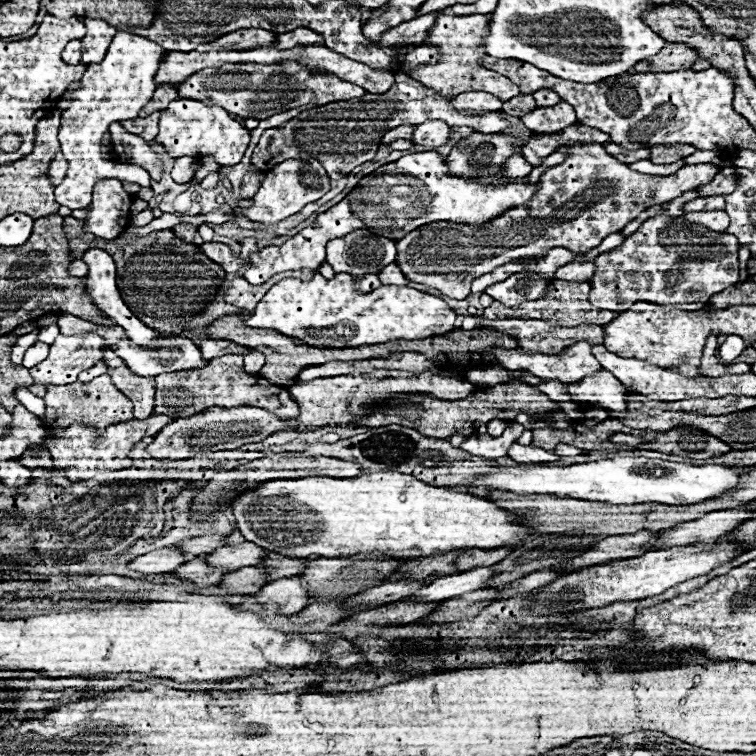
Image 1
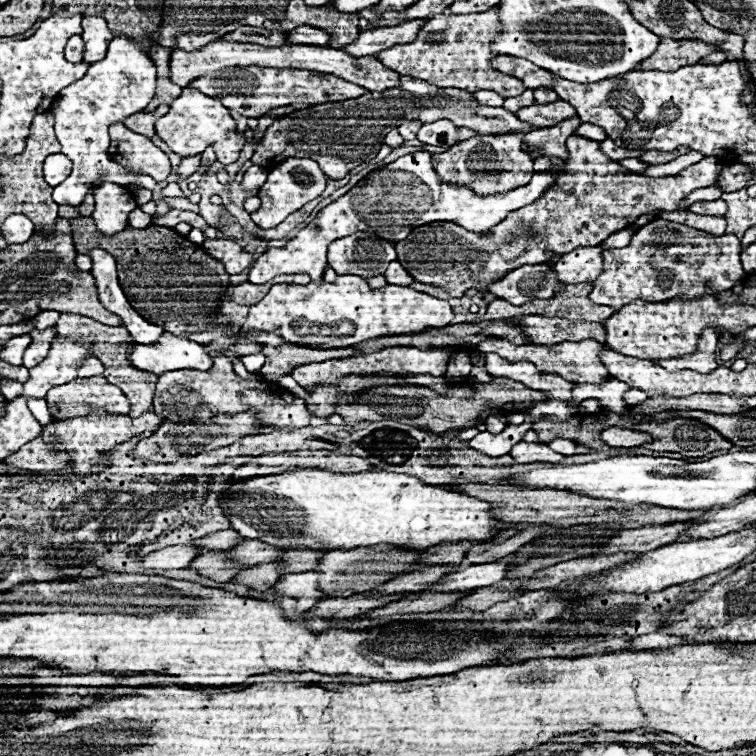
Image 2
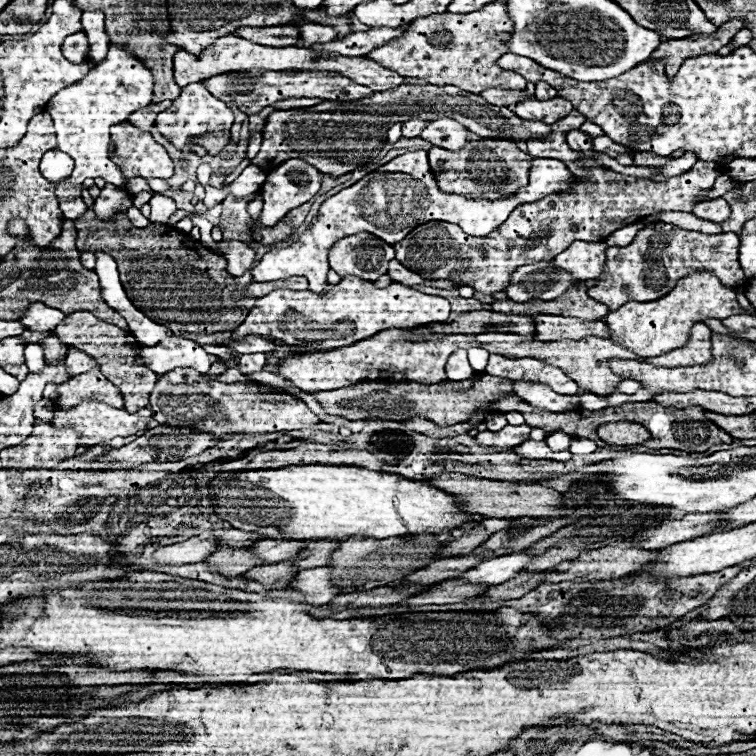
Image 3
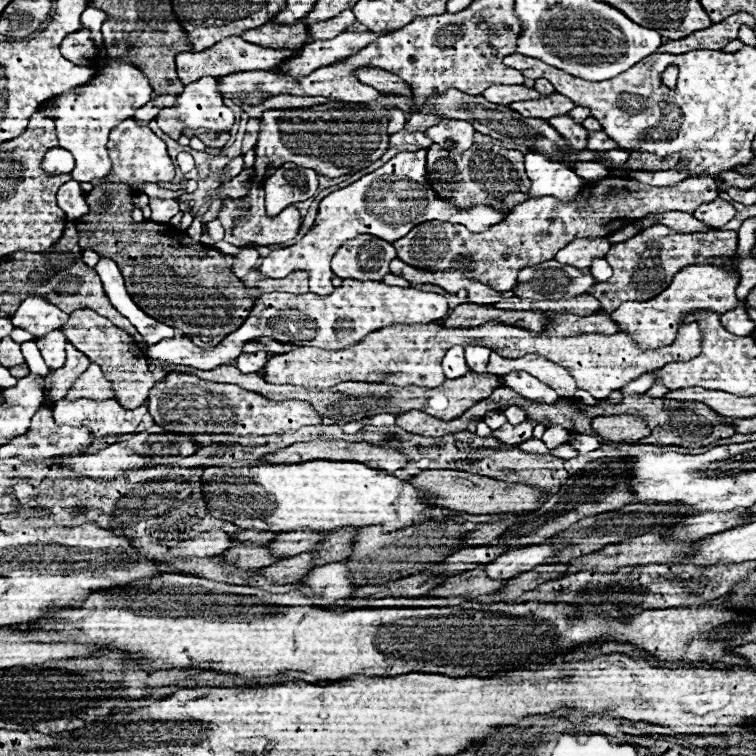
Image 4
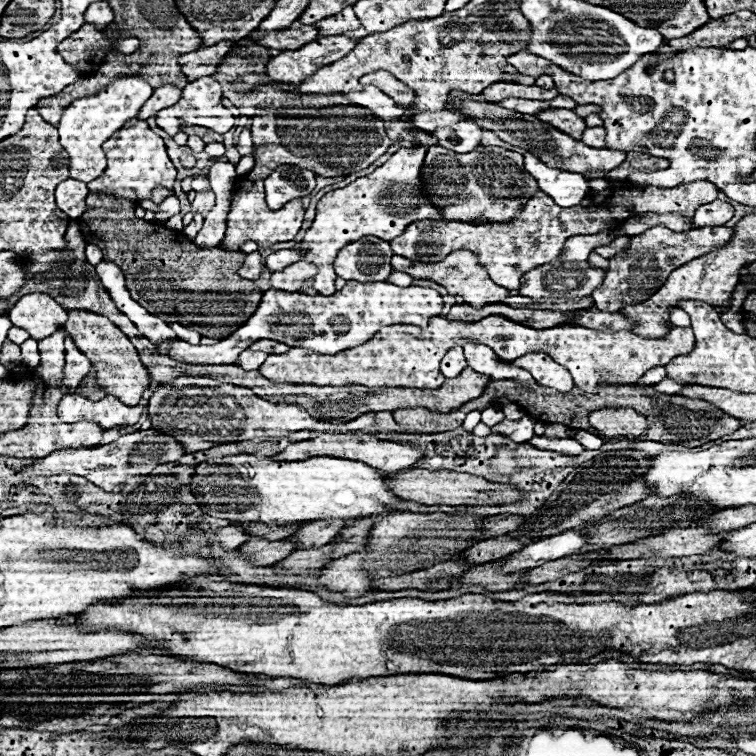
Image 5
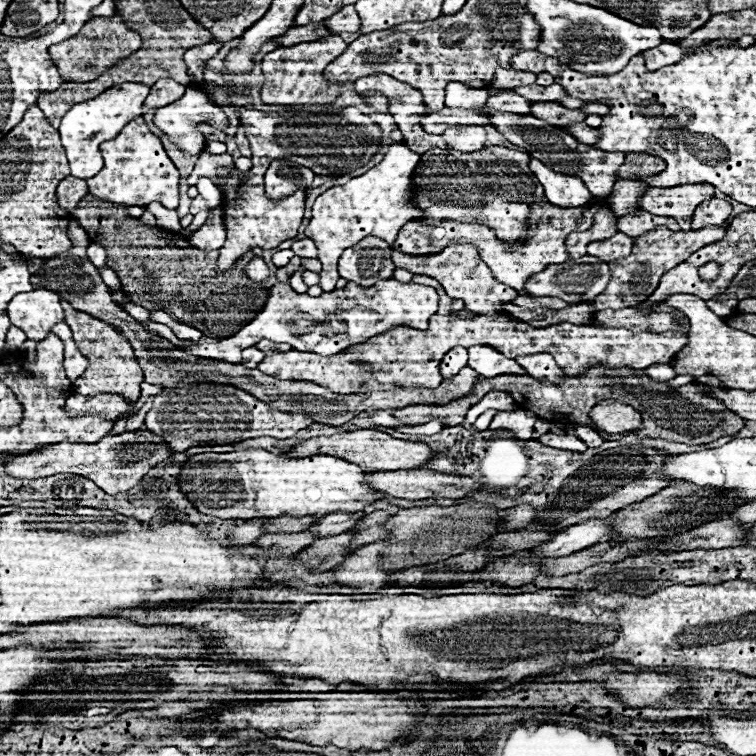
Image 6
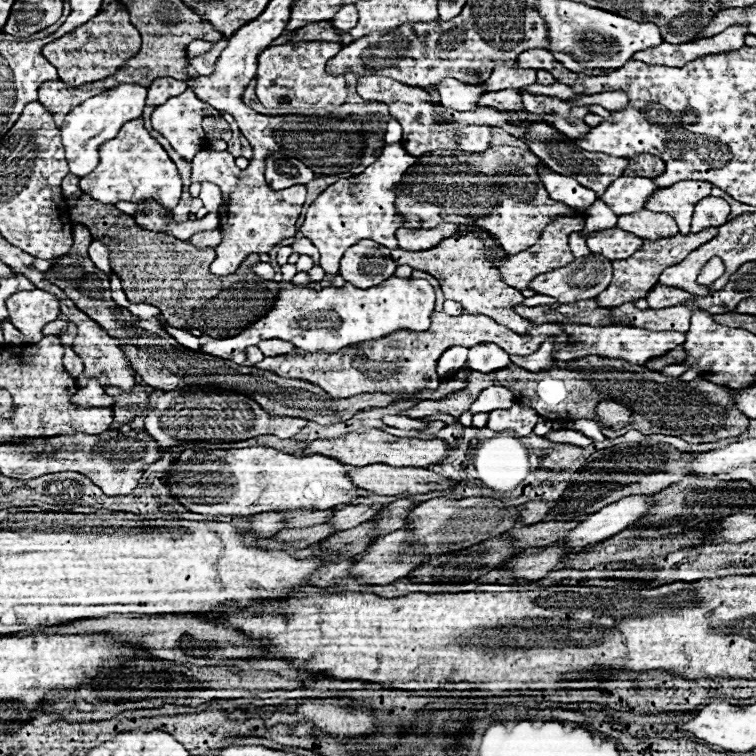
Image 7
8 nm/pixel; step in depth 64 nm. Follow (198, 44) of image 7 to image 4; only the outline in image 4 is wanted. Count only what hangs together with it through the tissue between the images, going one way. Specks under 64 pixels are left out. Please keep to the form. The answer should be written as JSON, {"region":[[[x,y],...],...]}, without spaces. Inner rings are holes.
{"region":[[[240,36],[234,38],[224,38],[220,42],[216,42],[214,46],[202,50],[202,52],[182,52],[176,56],[176,72],[180,82],[186,86],[190,82],[196,82],[198,78],[204,76],[226,76],[230,72],[246,72],[246,70],[274,70],[274,66],[280,66],[282,62],[286,62],[286,58],[290,58],[290,54],[298,54],[298,50],[288,50],[288,48],[264,48],[258,44],[250,44],[246,40],[242,40]]]}

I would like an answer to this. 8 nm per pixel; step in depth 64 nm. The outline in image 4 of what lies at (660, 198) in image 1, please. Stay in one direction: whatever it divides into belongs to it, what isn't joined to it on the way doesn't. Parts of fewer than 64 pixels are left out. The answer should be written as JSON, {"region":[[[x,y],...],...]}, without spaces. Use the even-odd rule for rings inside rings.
{"region":[[[569,114],[556,116],[547,120],[547,122],[554,127],[560,135],[566,138],[566,142],[568,142],[574,150],[586,150],[589,132],[582,124],[577,124]],[[708,174],[686,178],[672,186],[650,186],[630,180],[626,176],[608,176],[598,182],[586,182],[584,190],[572,202],[562,202],[552,196],[530,198],[518,204],[522,206],[522,210],[514,206],[500,224],[492,226],[482,234],[470,234],[462,224],[422,222],[414,226],[404,238],[396,240],[392,246],[396,248],[402,262],[422,270],[448,270],[454,258],[466,258],[470,260],[468,278],[474,278],[476,282],[486,282],[498,292],[508,292],[516,286],[516,272],[520,268],[552,260],[558,250],[562,250],[574,238],[594,240],[600,236],[608,236],[628,226],[630,222],[644,218],[646,214],[662,214],[670,210],[694,212],[700,204],[712,202],[716,198],[716,182]]]}

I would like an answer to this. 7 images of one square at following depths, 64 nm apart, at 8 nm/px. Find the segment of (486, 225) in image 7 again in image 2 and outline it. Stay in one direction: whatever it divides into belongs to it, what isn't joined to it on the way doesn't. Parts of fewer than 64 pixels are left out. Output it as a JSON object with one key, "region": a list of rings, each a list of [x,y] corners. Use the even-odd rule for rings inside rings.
{"region":[[[490,134],[458,142],[458,146],[450,148],[444,154],[434,154],[434,166],[440,178],[452,184],[464,184],[470,186],[476,194],[496,194],[514,190],[518,186],[524,186],[530,182],[534,170],[530,156],[520,148],[522,134]]]}

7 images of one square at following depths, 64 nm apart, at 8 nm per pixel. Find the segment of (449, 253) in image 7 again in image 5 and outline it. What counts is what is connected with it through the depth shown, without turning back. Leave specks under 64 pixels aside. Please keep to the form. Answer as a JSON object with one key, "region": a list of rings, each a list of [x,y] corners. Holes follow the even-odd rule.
{"region":[[[456,250],[450,256],[446,256],[444,262],[438,262],[438,264],[420,264],[420,262],[410,262],[402,256],[392,256],[392,268],[396,272],[410,274],[414,280],[434,280],[436,284],[444,286],[448,290],[448,294],[452,294],[452,296],[460,294],[464,298],[464,302],[474,308],[482,308],[486,304],[498,304],[502,298],[508,296],[508,290],[498,288],[486,276],[486,270],[482,270],[482,266],[476,264],[476,256],[470,250]]]}

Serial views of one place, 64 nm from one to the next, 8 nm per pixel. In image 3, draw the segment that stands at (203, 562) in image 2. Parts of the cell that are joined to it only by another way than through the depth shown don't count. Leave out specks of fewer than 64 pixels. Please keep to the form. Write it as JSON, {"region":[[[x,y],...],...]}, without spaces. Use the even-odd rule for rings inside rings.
{"region":[[[220,548],[204,560],[214,572],[224,578],[240,576],[254,566],[260,566],[262,560],[254,558],[254,552],[248,548]]]}

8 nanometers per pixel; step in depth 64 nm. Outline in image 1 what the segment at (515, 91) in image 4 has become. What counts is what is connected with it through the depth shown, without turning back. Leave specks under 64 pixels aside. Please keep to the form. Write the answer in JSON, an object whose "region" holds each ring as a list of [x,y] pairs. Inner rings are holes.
{"region":[[[464,92],[454,98],[452,106],[464,114],[484,114],[486,110],[498,110],[500,100],[492,98],[486,92]]]}

